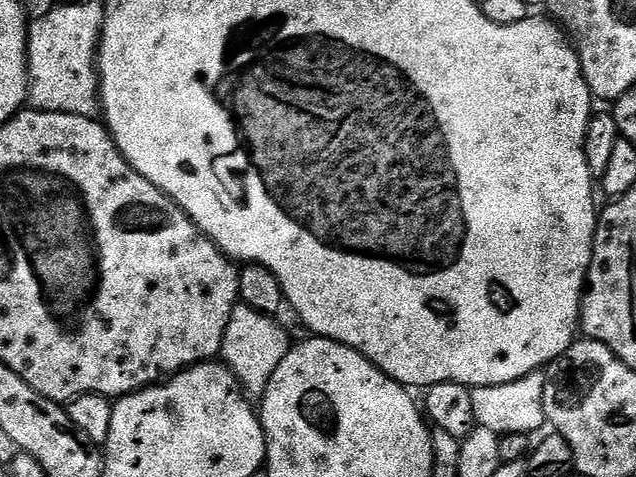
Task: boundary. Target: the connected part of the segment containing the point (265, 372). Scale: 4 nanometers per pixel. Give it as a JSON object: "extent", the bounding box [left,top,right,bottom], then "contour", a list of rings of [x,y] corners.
{"extent":[219,303,291,399],"contour":[[[238,303],[233,308],[231,323],[227,323],[219,357],[237,376],[245,396],[250,399],[259,399],[265,394],[271,383],[271,375],[275,375],[275,367],[279,367],[279,363],[283,363],[289,354],[291,340],[279,322],[280,320]]]}

